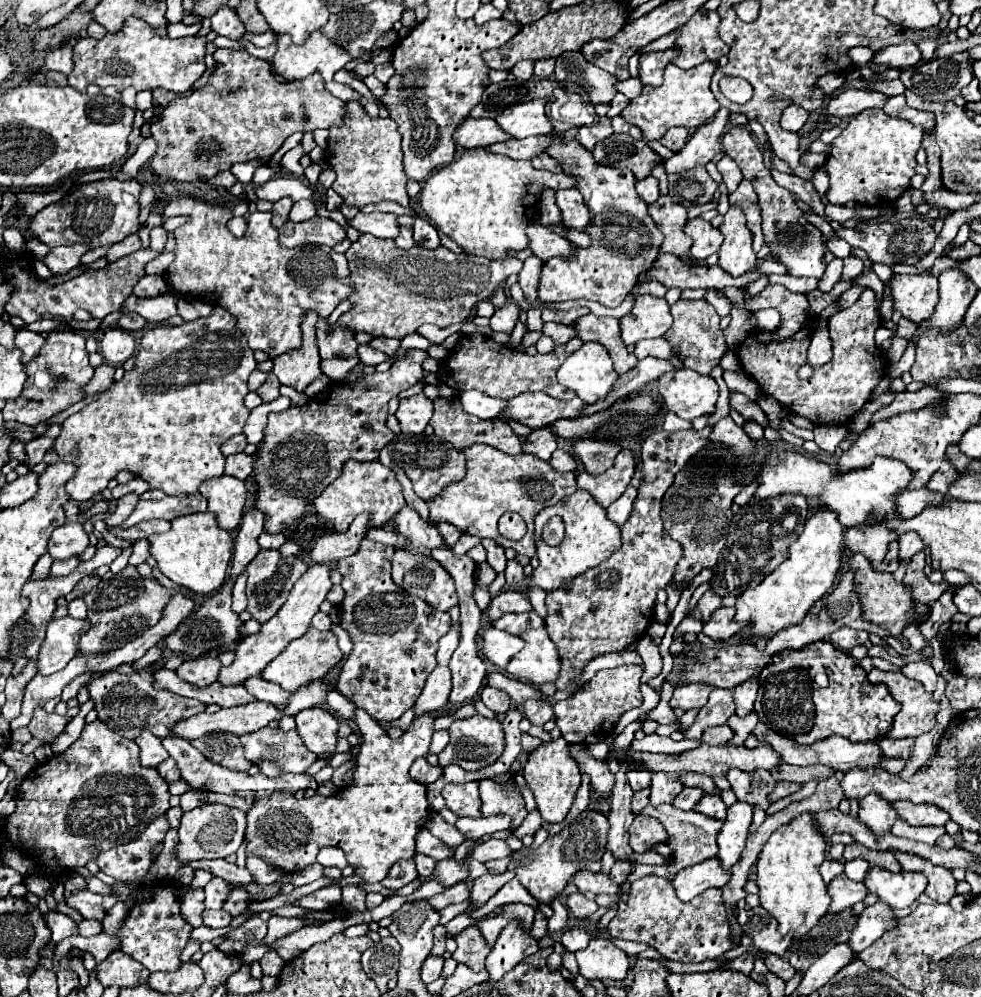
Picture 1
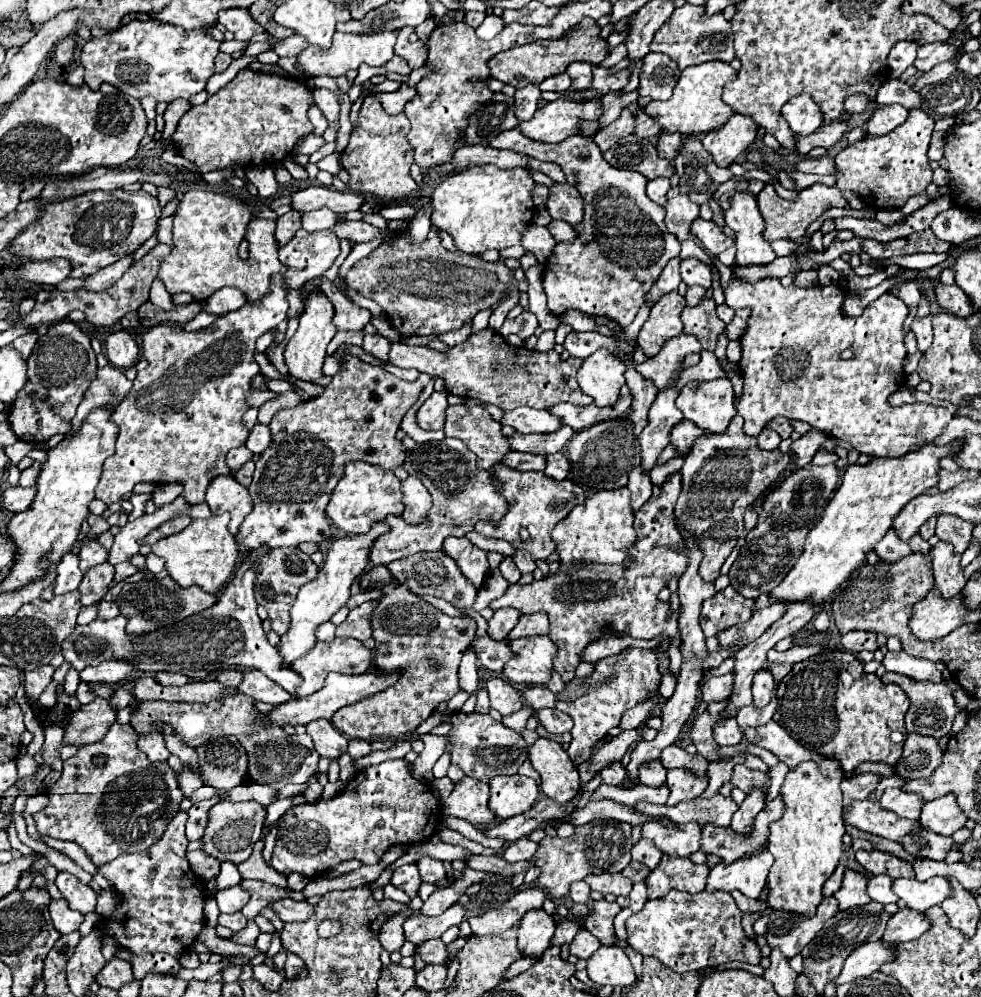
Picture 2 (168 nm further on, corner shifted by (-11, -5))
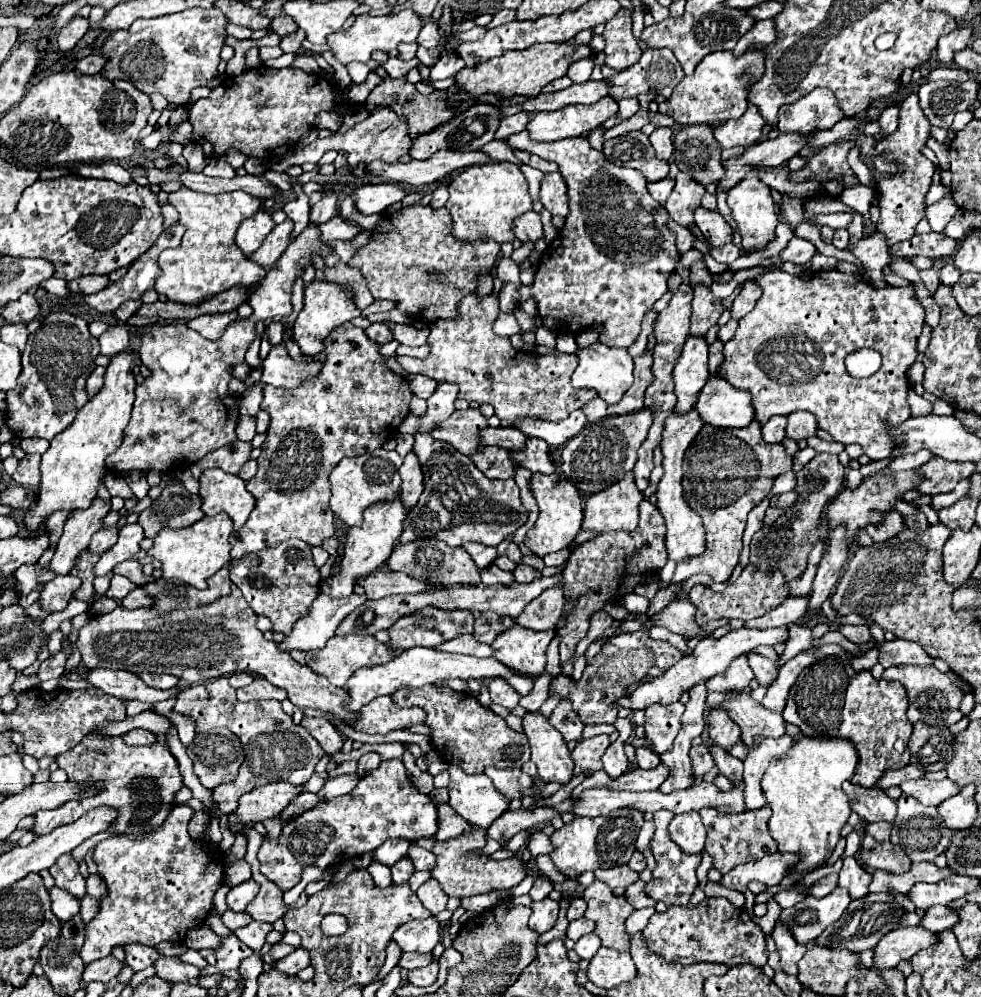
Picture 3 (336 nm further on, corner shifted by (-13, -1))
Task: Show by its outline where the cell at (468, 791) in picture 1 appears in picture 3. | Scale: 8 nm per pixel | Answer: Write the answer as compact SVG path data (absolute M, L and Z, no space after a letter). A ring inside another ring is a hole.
M455 766L449 768L449 774L449 804L467 822L487 828L509 808L511 800L493 786L489 776L469 776Z

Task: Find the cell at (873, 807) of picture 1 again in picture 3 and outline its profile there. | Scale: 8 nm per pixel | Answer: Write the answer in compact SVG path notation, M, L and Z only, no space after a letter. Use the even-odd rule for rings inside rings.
M949 778L935 782L935 780L909 780L901 784L901 790L913 798L917 798L921 804L925 806L939 806L943 800L955 796L961 786L957 786L955 782L951 782Z

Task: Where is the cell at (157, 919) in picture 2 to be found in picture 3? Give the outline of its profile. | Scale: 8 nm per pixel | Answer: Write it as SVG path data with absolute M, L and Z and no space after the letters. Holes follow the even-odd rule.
M175 806L169 812L167 820L161 824L161 828L147 832L143 838L113 836L97 844L93 858L97 864L97 874L107 884L107 896L101 898L99 914L85 926L85 944L79 952L85 964L109 956L115 946L127 944L157 946L165 940L183 942L187 932L193 930L195 926L201 926L201 922L207 918L207 914L213 908L213 896L223 884L225 864L221 852L215 846L205 842L203 850L203 842L191 840L187 832L191 816L193 816L191 808Z

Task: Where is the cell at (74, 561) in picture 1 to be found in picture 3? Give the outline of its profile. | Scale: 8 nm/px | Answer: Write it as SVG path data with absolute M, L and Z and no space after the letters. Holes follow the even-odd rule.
M117 524L115 526L109 526L109 528L103 528L103 530L99 530L93 536L93 540L89 544L89 550L95 552L95 554L103 554L105 550L109 550L117 542L117 538L119 538L119 526Z

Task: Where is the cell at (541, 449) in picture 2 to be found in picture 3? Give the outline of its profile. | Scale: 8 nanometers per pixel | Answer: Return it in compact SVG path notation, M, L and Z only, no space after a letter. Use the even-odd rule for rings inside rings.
M483 428L479 432L479 440L485 446L501 446L501 448L523 448L527 436L517 428Z

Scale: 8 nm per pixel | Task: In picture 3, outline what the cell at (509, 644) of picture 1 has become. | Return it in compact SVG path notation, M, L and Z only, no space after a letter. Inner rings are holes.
M471 634L457 636L455 640L447 640L433 648L439 652L447 652L447 654L469 654L469 656L477 656L477 658L493 656L493 648L487 644L479 644L477 640L471 640Z

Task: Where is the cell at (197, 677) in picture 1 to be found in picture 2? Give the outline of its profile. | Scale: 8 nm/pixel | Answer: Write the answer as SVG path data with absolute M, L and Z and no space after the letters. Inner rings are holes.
M223 670L217 676L217 682L225 684L225 686L233 686L233 688L237 688L241 680L243 680L243 674L239 670Z

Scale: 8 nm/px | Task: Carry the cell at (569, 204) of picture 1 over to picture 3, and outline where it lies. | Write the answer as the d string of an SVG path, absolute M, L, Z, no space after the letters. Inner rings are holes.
M559 172L545 174L541 178L539 198L541 198L545 210L549 210L551 214L567 216L567 212L569 212L569 208L567 208L567 184Z

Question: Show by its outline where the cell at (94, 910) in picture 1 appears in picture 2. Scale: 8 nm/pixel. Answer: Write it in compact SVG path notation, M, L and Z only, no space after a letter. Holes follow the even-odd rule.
M59 872L55 884L73 910L77 910L81 914L95 912L97 892L93 888L89 888L87 884L83 884L77 876L73 876L69 872Z

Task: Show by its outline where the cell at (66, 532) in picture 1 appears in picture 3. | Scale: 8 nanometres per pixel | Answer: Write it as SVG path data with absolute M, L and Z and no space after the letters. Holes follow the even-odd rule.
M69 574L67 576L55 576L41 590L41 596L39 596L41 608L49 610L49 612L63 610L79 586L81 586L81 580L75 576L69 576Z

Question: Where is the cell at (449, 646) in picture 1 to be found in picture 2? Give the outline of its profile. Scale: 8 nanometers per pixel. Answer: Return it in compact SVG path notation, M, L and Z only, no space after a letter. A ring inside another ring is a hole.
M497 568L491 570L491 574L489 574L487 580L485 580L485 584L481 586L481 592L477 594L477 600L475 600L475 604L473 604L473 610L475 610L475 612L481 612L491 600L503 596L507 588L509 588L509 584L507 584L507 580L501 576L501 572L499 572Z

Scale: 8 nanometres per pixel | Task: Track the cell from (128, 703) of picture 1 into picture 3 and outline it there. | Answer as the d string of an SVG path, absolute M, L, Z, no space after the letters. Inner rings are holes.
M227 678L207 680L203 684L197 684L193 688L183 690L177 696L177 712L187 714L195 720L197 732L209 732L211 728L225 726L229 728L243 744L245 748L245 762L239 768L239 776L231 784L221 784L213 790L213 798L219 802L219 810L223 814L237 808L237 798L245 792L251 792L255 786L261 786L261 780L273 782L281 778L279 774L283 770L291 770L295 766L311 766L311 772L315 764L325 754L323 748L319 748L317 740L303 728L293 724L291 716L287 716L277 700L253 700L253 702L239 702L235 698L235 688L229 684Z

